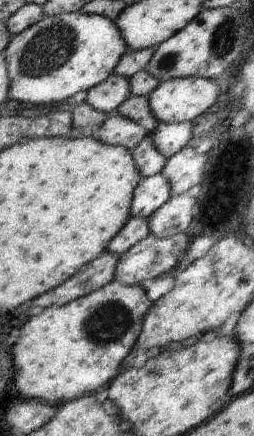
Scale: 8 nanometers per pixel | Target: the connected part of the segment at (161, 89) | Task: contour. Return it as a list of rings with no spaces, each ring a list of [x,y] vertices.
[[[175,78],[161,82],[148,96],[152,114],[158,122],[192,122],[207,111],[219,97],[215,80]]]

